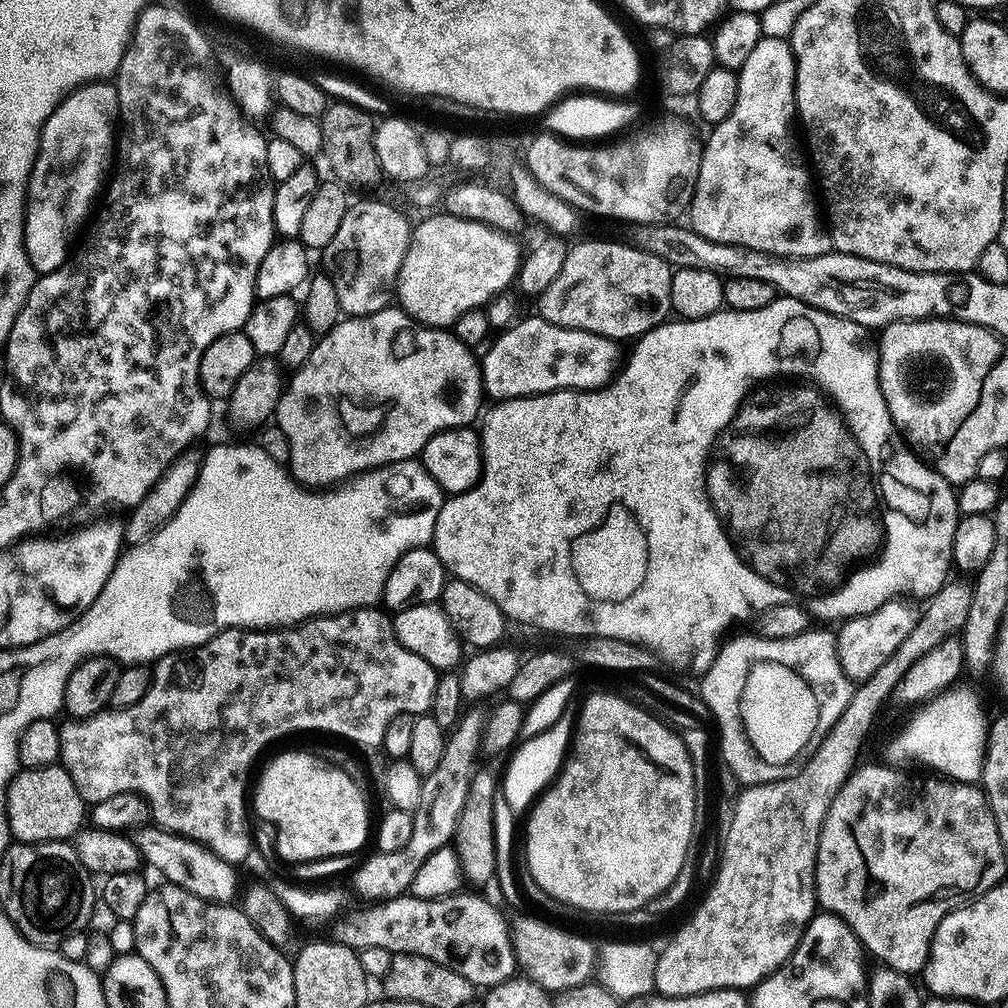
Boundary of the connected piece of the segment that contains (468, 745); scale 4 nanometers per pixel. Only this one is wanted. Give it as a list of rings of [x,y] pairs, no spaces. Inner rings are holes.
[[[471,705],[461,715],[456,726],[449,733],[445,741],[442,759],[438,769],[432,772],[430,782],[434,784],[435,796],[428,807],[428,824],[430,827],[424,829],[419,827],[416,832],[416,840],[408,843],[400,850],[381,852],[375,851],[368,858],[368,873],[370,881],[365,893],[371,895],[374,900],[395,899],[399,895],[405,895],[412,887],[412,882],[423,862],[437,849],[445,847],[455,835],[455,824],[460,818],[461,810],[465,806],[465,800],[469,794],[469,786],[476,778],[476,762],[478,754],[482,751],[485,743],[487,711],[480,708],[481,705]],[[388,876],[388,884],[380,888],[380,880]]]

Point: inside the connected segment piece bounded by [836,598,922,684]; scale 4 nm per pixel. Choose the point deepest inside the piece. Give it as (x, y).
(861, 639)

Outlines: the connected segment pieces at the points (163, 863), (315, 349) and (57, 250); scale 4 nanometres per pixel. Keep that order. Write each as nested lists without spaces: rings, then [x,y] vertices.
[[[141,826],[134,832],[134,839],[141,855],[164,875],[163,879],[169,884],[182,890],[190,890],[203,900],[214,904],[232,904],[236,896],[236,872],[233,865],[226,863],[218,854],[195,840],[188,840],[175,832],[167,832],[159,826]]]
[[[389,306],[378,310],[369,316],[354,316],[341,319],[340,323],[323,333],[316,345],[311,345],[311,352],[307,359],[300,364],[297,370],[286,384],[286,394],[281,395],[276,404],[274,413],[274,424],[286,434],[290,442],[290,458],[287,467],[290,475],[297,484],[307,486],[312,490],[320,490],[325,486],[332,486],[337,481],[343,482],[359,473],[368,472],[372,468],[383,468],[385,464],[393,464],[399,460],[410,460],[419,457],[424,451],[426,442],[434,438],[436,432],[445,432],[447,428],[463,428],[471,425],[472,419],[481,411],[480,396],[482,400],[482,381],[480,379],[480,364],[474,357],[473,349],[468,348],[451,331],[442,328],[430,328],[417,326],[410,322],[410,317],[403,308]]]
[[[89,82],[75,88],[69,96],[61,100],[60,105],[52,111],[50,118],[44,123],[44,132],[40,136],[40,153],[36,155],[36,165],[32,167],[32,175],[28,181],[28,203],[26,205],[26,215],[24,217],[24,249],[30,258],[32,268],[37,274],[46,272],[56,272],[63,264],[69,263],[70,248],[68,252],[68,243],[72,240],[72,235],[85,227],[84,219],[93,211],[94,205],[97,203],[96,195],[100,192],[100,183],[104,180],[104,171],[109,168],[114,160],[114,145],[118,140],[118,117],[120,114],[120,103],[118,102],[118,94],[116,93],[116,85],[112,82]]]

